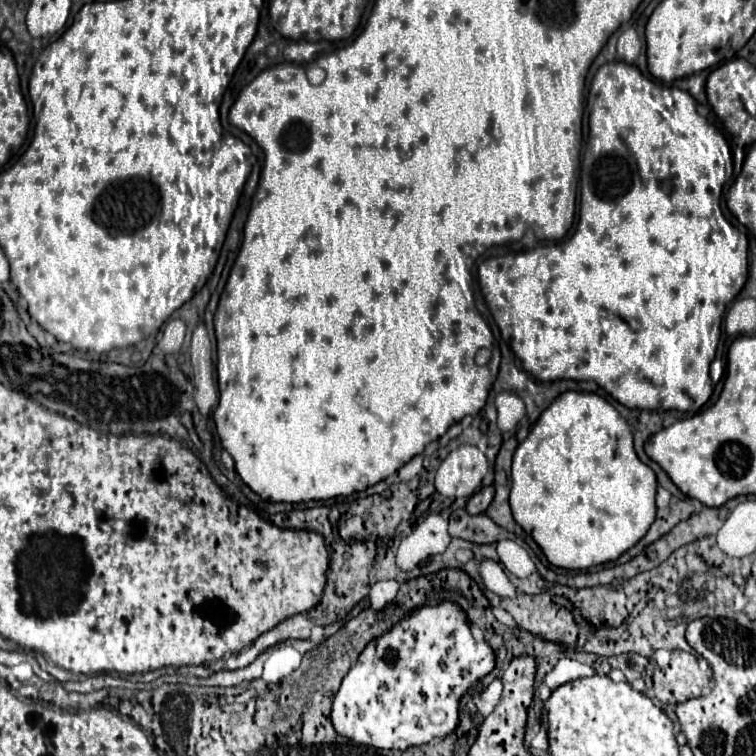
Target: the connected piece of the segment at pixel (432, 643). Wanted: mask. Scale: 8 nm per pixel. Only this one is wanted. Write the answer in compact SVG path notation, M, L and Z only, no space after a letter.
M453 603L425 605L399 621L389 633L371 641L359 655L355 665L343 677L331 707L331 723L335 731L355 743L375 749L401 749L425 745L433 739L450 735L459 723L459 699L467 689L485 677L495 665L495 655L485 641L475 641L465 613Z

